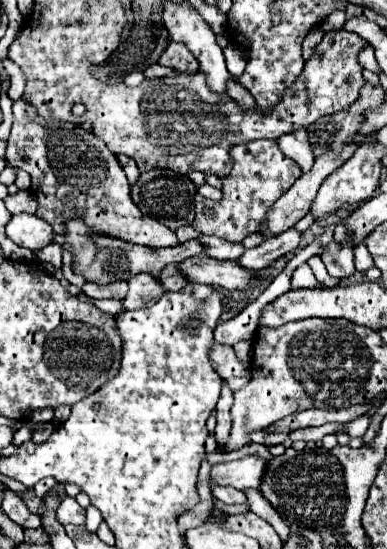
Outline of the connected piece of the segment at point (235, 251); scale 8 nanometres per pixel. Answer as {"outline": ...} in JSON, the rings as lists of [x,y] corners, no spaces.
{"outline":[[[200,236],[200,242],[202,242],[204,250],[208,252],[208,256],[216,258],[216,260],[238,260],[244,254],[242,244],[226,242],[218,236]]]}

